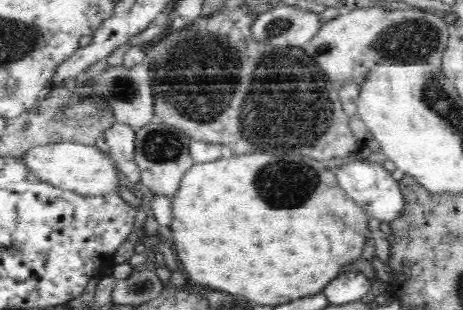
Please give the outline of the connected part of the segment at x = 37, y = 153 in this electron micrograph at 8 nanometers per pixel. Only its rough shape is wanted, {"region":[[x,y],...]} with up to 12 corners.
{"region":[[58,140],[19,161],[41,181],[108,195],[119,169],[96,146]]}

